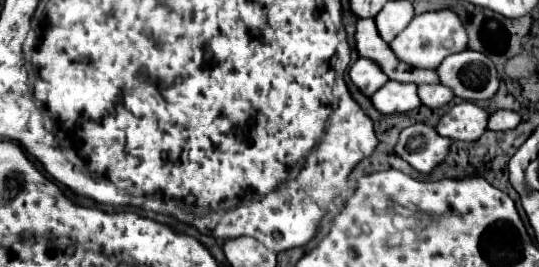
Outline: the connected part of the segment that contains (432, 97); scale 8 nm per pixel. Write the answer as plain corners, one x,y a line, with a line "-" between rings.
435,83
435,85
421,85
419,87
419,97
421,97
423,105
435,109
435,107
443,107
445,103
449,103
455,95
447,85

